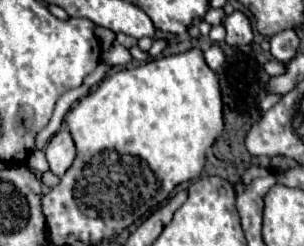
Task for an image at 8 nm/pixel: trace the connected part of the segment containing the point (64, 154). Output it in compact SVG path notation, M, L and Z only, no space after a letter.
M67 128L59 130L51 138L51 142L45 148L45 156L51 166L51 172L57 176L63 176L71 168L71 164L75 160L75 142Z

